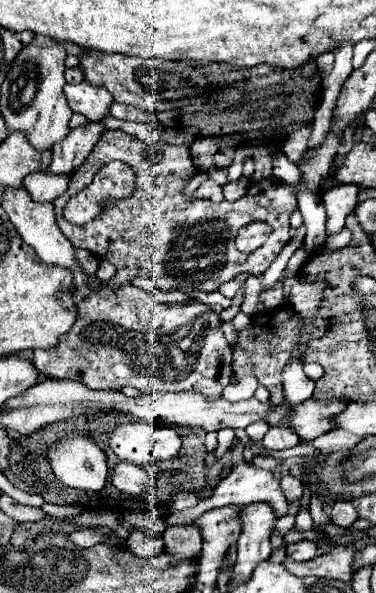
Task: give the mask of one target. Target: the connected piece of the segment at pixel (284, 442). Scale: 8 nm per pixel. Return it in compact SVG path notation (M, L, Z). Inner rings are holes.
M286 414L286 420L284 420L284 422L280 422L278 426L272 426L272 428L266 432L266 436L262 438L262 446L264 446L266 450L286 450L298 445L300 436L292 430L292 426L290 426L290 422L288 422L290 416L292 416L292 414Z

